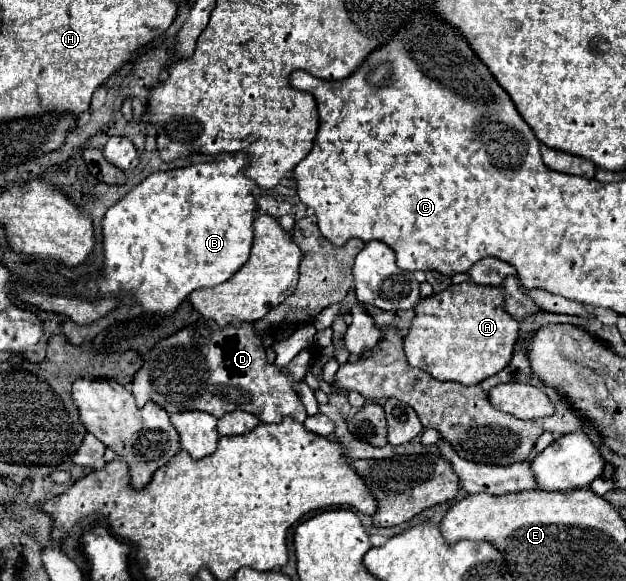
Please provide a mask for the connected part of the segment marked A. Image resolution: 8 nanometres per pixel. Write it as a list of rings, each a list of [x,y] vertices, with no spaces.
[[[476,283],[450,285],[446,291],[422,299],[404,341],[412,367],[418,367],[438,381],[474,385],[508,367],[518,341],[518,319],[506,313],[506,291]]]

